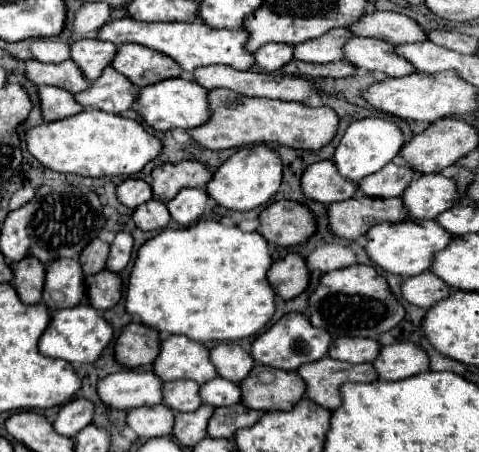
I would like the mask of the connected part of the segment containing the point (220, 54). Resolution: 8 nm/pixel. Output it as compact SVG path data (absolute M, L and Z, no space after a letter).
M117 17L109 23L105 23L97 35L97 39L101 41L111 41L115 45L121 43L139 43L143 47L149 47L153 51L159 51L167 57L171 57L173 61L177 61L181 65L181 69L185 73L193 73L197 67L205 67L205 65L229 65L235 69L251 69L253 67L253 55L249 55L245 51L245 41L247 41L247 33L243 29L237 31L229 31L229 29L211 29L203 23L145 23L145 21L135 21L135 19L127 19L127 17Z

